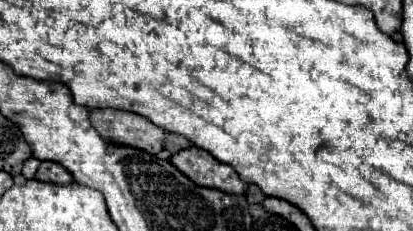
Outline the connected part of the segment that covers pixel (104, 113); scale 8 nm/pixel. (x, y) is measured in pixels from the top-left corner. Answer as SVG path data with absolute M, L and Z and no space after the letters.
M115 108L93 110L91 122L105 140L137 146L151 154L157 154L163 150L163 140L167 136L167 130L161 130L151 120L145 120L135 112L125 112Z

